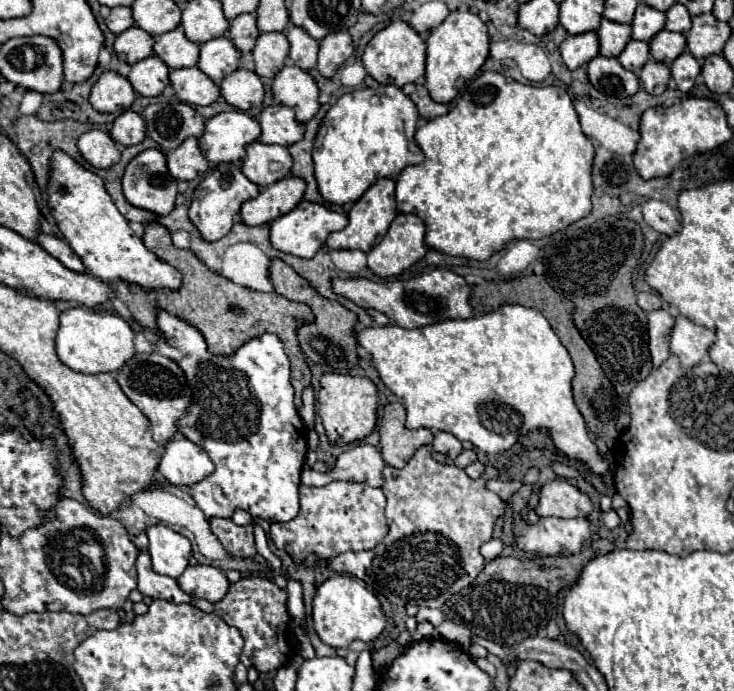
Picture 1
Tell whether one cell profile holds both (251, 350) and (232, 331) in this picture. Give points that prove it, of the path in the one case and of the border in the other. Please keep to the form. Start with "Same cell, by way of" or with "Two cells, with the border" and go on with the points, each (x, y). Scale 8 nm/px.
Two cells, with the border (194, 324), (204, 335), (209, 350), (216, 355), (230, 356), (246, 341), (264, 335), (264, 333), (273, 333), (283, 341), (289, 362)

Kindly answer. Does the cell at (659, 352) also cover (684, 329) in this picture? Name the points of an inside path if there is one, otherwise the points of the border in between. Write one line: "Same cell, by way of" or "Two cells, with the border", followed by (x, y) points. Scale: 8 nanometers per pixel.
Two cells, with the border (671, 354), (669, 344), (672, 329), (675, 325), (675, 315)

